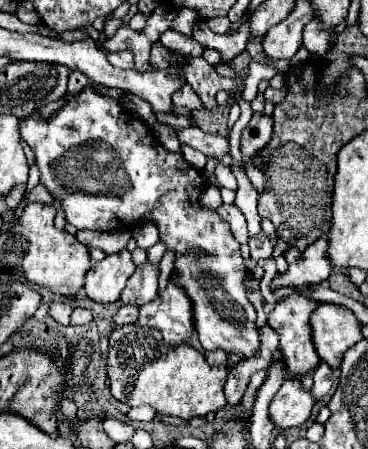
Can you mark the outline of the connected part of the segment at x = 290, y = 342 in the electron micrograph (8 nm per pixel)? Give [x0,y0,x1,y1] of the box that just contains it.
[268,294,320,380]

